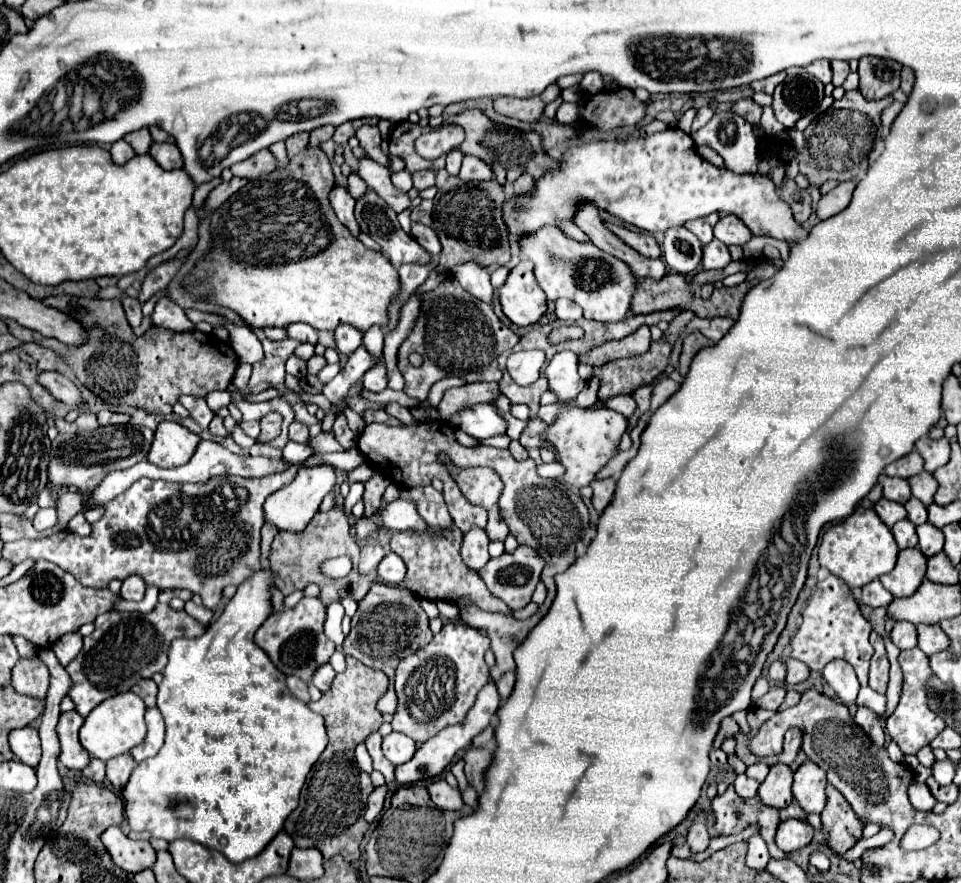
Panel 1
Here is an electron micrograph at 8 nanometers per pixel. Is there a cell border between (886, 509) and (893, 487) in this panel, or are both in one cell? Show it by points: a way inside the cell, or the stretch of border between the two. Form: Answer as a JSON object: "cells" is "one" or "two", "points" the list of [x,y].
{"cells":"two","points":[[884,497],[886,498],[886,500],[890,499],[894,502],[898,502],[898,504],[904,505]]}

